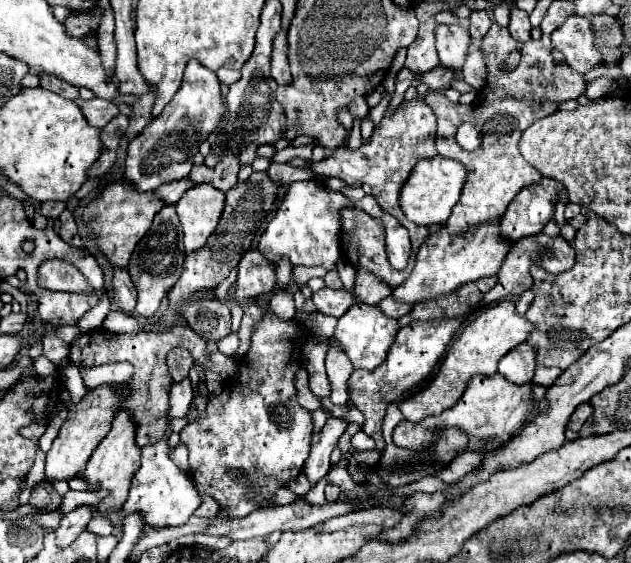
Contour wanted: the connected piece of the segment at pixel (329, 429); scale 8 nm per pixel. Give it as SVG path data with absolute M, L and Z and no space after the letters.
M330 417L324 425L324 429L316 435L312 435L312 445L310 445L310 455L304 463L304 475L312 485L316 485L322 477L326 477L330 469L330 453L338 443L338 437L344 433L348 423L344 419Z

